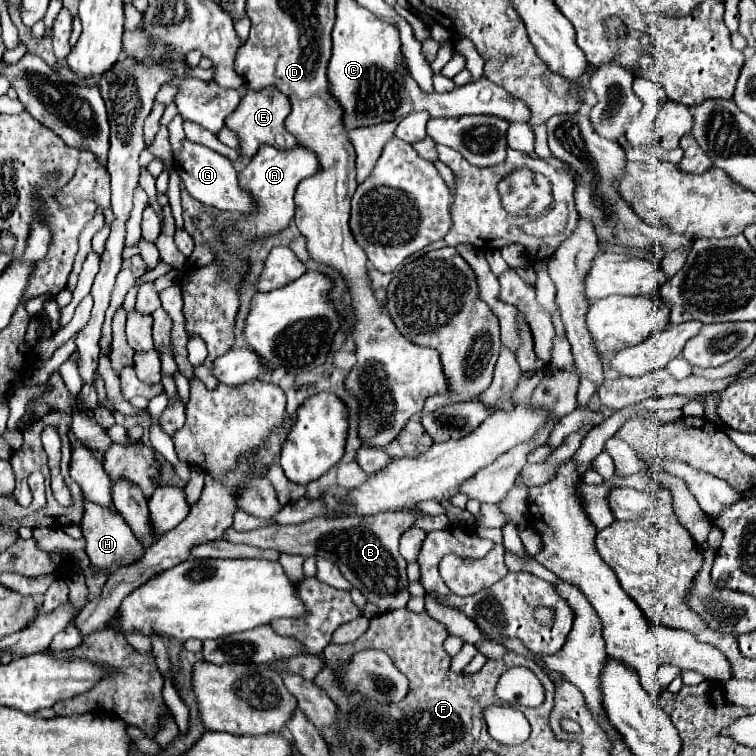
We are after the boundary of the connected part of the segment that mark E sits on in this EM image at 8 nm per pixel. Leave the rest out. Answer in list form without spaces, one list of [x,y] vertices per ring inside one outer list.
[[[246,89],[238,109],[226,119],[226,127],[236,131],[240,139],[240,151],[244,157],[252,157],[262,143],[270,143],[272,147],[278,149],[292,149],[298,141],[294,141],[294,135],[290,135],[290,131],[284,127],[288,113],[290,113],[290,99],[282,97],[278,89],[262,89],[262,91]]]

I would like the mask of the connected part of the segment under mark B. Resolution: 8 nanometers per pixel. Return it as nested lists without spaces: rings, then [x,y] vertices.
[[[378,513],[374,517],[316,517],[300,525],[270,525],[254,531],[238,533],[228,529],[224,539],[232,543],[244,543],[262,549],[278,549],[282,553],[294,555],[320,555],[336,563],[342,575],[356,587],[370,603],[374,603],[382,613],[406,607],[408,575],[406,561],[400,559],[398,539],[414,523],[414,513]]]

